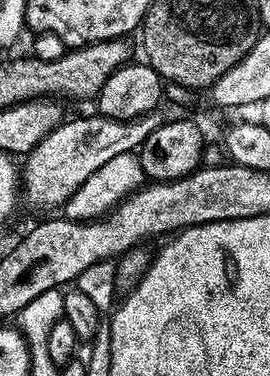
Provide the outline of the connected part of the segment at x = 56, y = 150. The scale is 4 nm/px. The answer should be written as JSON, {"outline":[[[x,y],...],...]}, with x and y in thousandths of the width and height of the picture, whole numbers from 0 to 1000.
{"outline":[[[593,271],[567,295],[489,319],[422,319],[363,303],[293,309],[281,319],[237,316],[119,404],[96,407],[96,508],[104,500],[119,527],[159,543],[230,545],[293,503],[300,484],[315,484],[330,463],[389,441],[404,420],[433,420],[433,410],[500,404],[530,386],[537,367],[567,356],[567,346],[581,346],[600,330],[681,316],[678,295],[681,279]]]}

